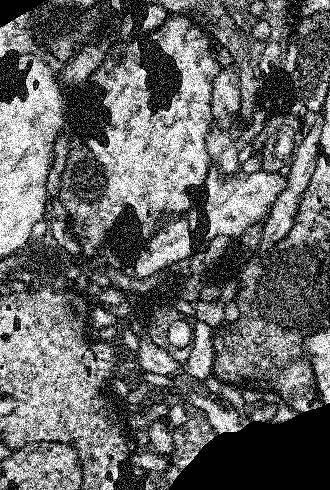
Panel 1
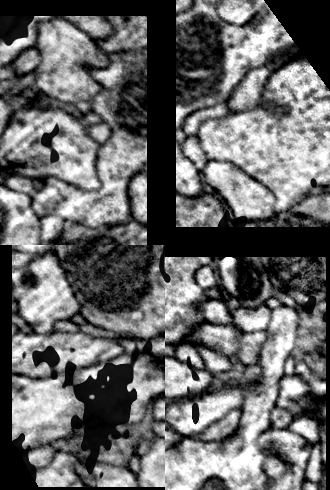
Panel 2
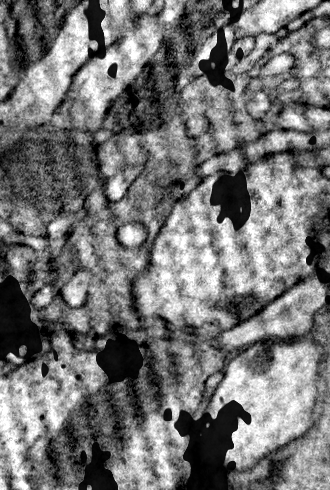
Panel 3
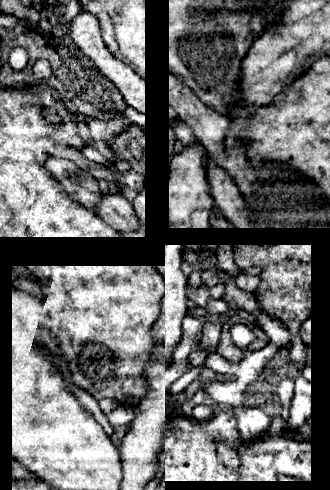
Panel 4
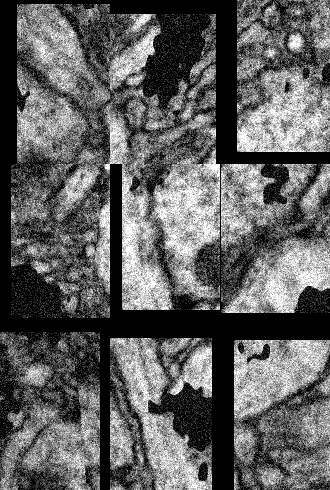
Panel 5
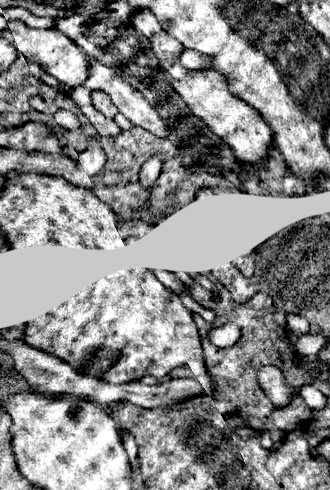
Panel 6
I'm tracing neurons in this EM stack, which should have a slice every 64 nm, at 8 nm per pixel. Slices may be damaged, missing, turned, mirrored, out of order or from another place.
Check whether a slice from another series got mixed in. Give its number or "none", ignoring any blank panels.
2

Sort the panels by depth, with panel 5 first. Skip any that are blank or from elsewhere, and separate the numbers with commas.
5, 4, 1, 6, 3

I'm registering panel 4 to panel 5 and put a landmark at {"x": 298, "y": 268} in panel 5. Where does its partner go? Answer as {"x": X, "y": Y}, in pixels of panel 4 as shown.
{"x": 16, "y": 312}

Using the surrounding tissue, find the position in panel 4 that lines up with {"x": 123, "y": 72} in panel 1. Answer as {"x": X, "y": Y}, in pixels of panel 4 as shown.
{"x": 3, "y": 208}

